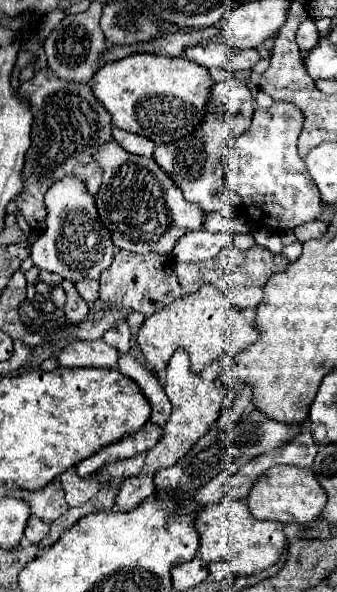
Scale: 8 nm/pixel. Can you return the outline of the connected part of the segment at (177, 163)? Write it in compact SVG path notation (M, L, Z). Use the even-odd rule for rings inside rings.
M230 78L210 88L210 100L206 102L206 106L208 106L206 114L192 134L172 144L156 146L152 158L174 180L174 184L182 190L188 202L198 204L204 212L216 212L230 204L228 190L224 184L222 152L230 148L236 142L236 138L242 136L250 128L250 120L254 112L254 98L246 82Z

